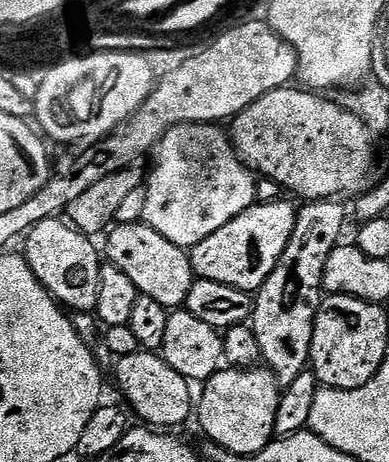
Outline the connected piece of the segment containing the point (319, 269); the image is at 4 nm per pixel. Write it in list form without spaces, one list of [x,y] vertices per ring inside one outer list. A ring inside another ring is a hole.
[[[325,199],[312,201],[304,204],[296,214],[293,235],[278,261],[277,267],[270,273],[269,279],[256,290],[253,306],[251,326],[257,335],[259,351],[275,377],[278,379],[280,388],[286,389],[291,386],[299,374],[306,372],[310,364],[313,323],[316,321],[317,311],[323,298],[323,277],[326,259],[342,240],[345,227],[345,209],[343,203],[337,199]]]

